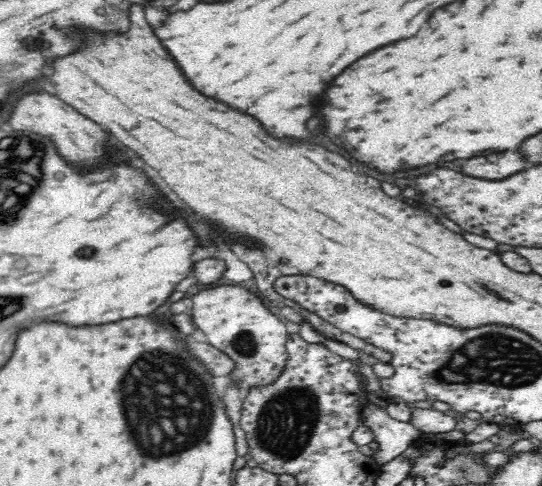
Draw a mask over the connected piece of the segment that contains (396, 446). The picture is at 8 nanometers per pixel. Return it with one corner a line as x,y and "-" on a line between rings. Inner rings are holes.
370,402
363,408
363,425
370,427
375,434
379,449
375,454
377,464
394,460
406,452
408,447
416,446
421,431
409,422
398,422
386,413
386,409

